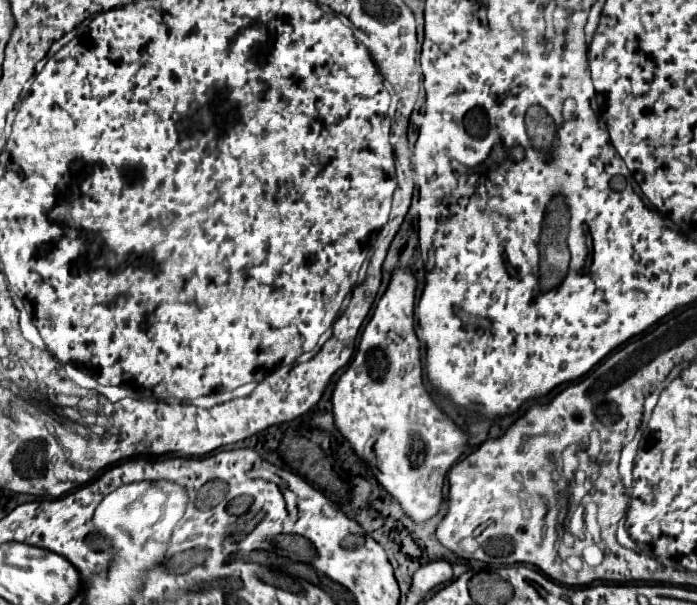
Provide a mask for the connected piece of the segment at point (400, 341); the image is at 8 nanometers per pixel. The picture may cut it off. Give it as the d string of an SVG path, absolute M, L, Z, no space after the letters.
M396 270L388 290L380 298L370 322L366 324L360 336L360 344L352 362L334 386L332 404L336 428L352 444L354 452L368 462L378 482L400 502L404 512L414 522L424 522L438 512L442 504L440 490L444 486L446 472L460 458L468 436L462 428L454 426L454 422L446 418L446 414L442 414L442 410L432 400L430 392L422 386L420 342L414 334L414 290L414 272Z

